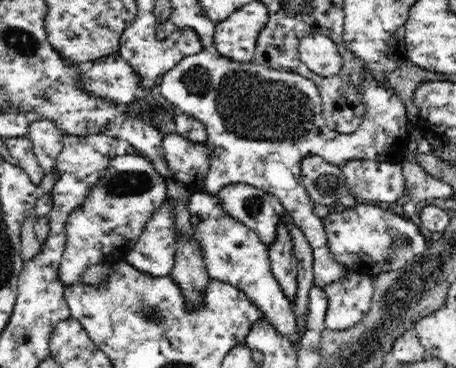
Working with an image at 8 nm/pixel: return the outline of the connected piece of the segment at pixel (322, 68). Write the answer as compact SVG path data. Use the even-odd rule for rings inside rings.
M309 33L300 41L298 58L310 71L322 77L335 76L343 67L338 46L322 33Z

